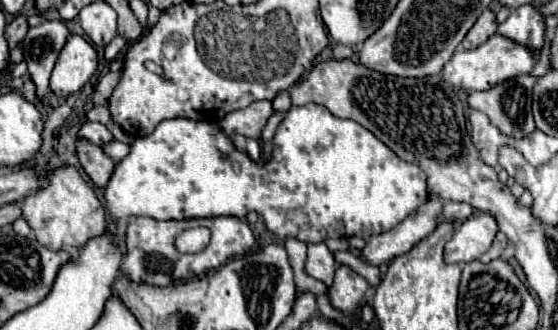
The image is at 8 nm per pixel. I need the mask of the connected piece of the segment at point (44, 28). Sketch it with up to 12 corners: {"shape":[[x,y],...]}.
{"shape":[[62,20],[32,26],[22,40],[38,98],[70,30]]}

